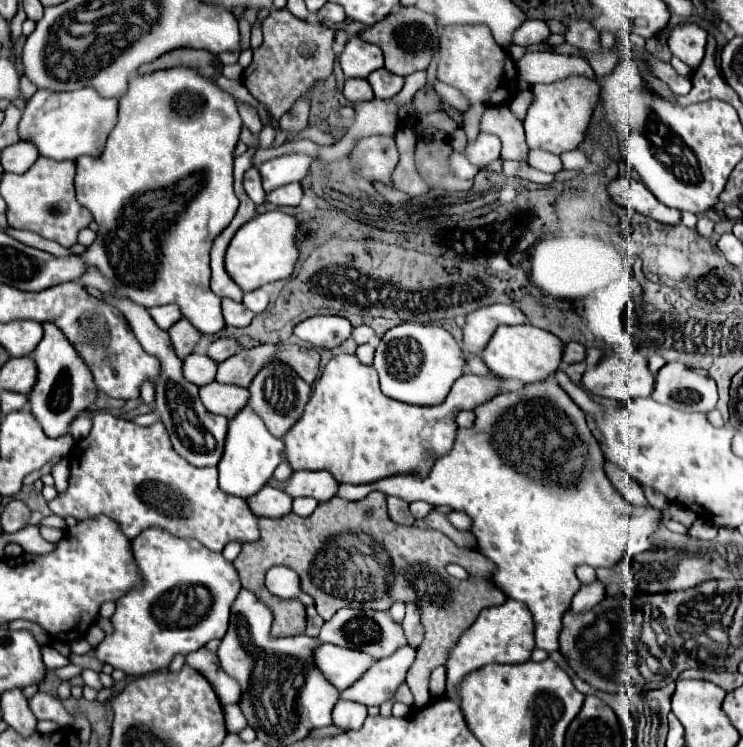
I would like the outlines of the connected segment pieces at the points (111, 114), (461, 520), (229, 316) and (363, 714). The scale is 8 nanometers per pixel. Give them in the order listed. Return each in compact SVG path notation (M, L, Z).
M82 87L78 91L50 91L38 89L32 99L28 99L22 121L18 125L20 137L30 139L40 155L64 161L78 159L80 155L102 153L102 141L118 117L118 99L106 99L92 87Z
M452 511L448 514L448 519L459 530L469 530L472 525L471 518L462 512Z
M222 299L222 311L224 311L226 325L232 325L232 327L246 327L254 317L250 309L246 309L242 303L236 303L232 299Z
M338 699L334 713L332 713L334 725L338 725L344 731L360 729L366 717L368 717L366 705L360 705L356 701L346 701L346 699Z

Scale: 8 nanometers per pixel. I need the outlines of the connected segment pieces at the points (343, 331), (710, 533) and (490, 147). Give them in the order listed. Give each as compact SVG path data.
M320 315L310 317L294 327L294 335L314 347L338 347L352 333L352 325L348 319L338 315Z
M696 519L692 529L688 529L688 535L696 537L696 539L714 539L718 535L718 527L710 525L710 523L702 521L702 519Z
M478 133L476 141L468 141L464 155L478 169L486 169L492 161L500 159L500 149L502 149L502 143L498 135Z

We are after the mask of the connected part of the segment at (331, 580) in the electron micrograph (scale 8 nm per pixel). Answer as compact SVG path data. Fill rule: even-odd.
M380 491L370 493L362 501L346 501L336 495L330 501L320 503L308 519L294 513L280 519L260 519L260 539L246 543L242 553L234 559L242 587L252 591L272 611L272 635L300 635L302 603L298 599L278 599L264 585L264 575L274 565L286 565L300 575L302 591L314 599L318 615L324 621L328 621L342 607L358 605L360 609L388 611L394 601L414 601L420 607L426 635L418 647L416 661L408 669L406 683L414 693L414 707L418 709L430 703L428 679L432 671L446 663L450 649L476 621L478 613L484 607L492 607L508 599L492 583L496 565L488 557L476 549L458 547L440 531L394 523L386 511L386 495ZM352 535L356 537L346 541L346 537ZM378 551L380 555L384 551L384 571L374 563L380 559L376 557ZM448 563L462 565L472 575L470 581L454 581L444 569ZM362 569L370 569L368 581L362 579Z

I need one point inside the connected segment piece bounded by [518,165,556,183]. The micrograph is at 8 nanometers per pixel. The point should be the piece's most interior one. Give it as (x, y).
(528, 173)

